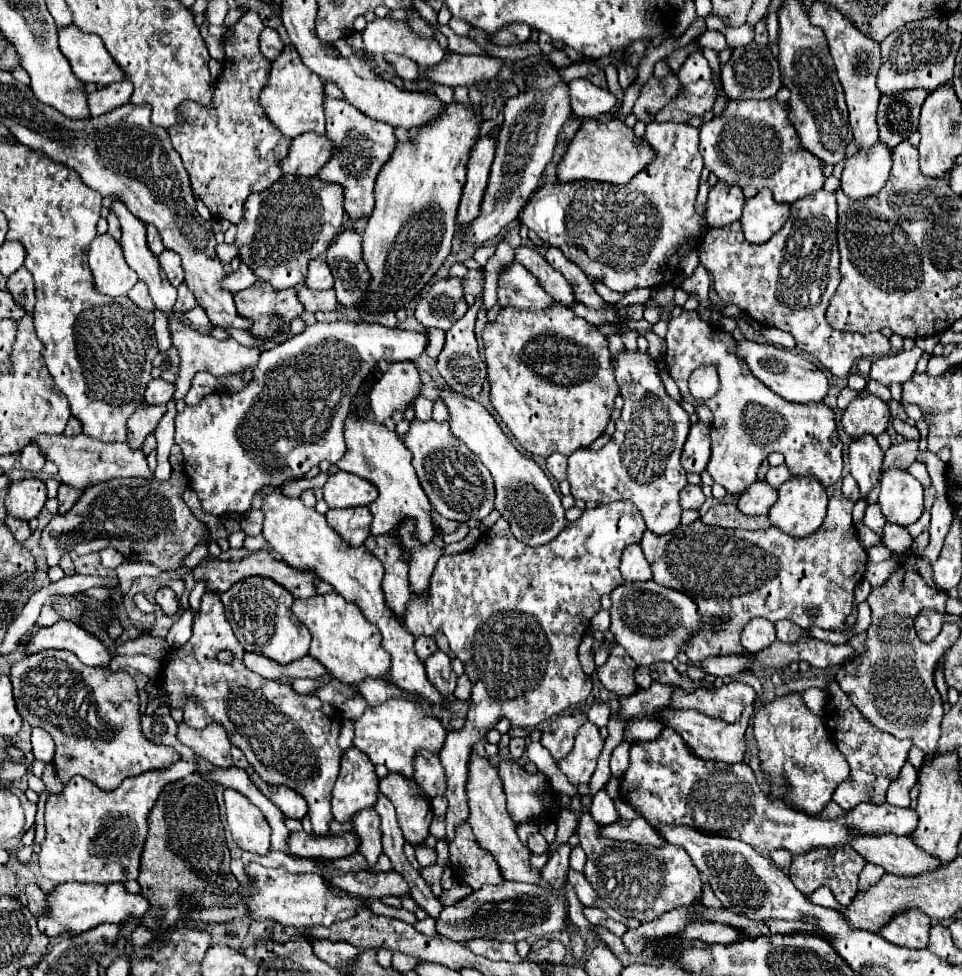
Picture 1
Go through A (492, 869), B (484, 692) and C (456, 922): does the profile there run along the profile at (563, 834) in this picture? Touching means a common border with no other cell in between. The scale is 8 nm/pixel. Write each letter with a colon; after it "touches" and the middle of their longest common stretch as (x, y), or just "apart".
A: apart
B: apart
C: touches (557, 849)

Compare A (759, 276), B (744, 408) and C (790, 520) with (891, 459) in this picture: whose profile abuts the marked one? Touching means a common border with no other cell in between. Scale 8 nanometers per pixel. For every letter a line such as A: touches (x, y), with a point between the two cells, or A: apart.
A: apart
B: apart
C: apart

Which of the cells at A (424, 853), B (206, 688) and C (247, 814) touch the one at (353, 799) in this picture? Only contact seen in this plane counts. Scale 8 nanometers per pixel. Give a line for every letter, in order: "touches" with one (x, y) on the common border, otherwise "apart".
A: apart
B: touches (334, 784)
C: apart

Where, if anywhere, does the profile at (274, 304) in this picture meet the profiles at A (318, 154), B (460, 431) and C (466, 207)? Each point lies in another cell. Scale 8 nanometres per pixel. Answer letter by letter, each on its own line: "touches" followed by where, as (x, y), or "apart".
A: apart
B: apart
C: apart

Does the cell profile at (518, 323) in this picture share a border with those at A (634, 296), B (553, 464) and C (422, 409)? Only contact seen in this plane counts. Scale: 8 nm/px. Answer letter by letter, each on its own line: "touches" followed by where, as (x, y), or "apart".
A: apart
B: touches (557, 452)
C: apart

